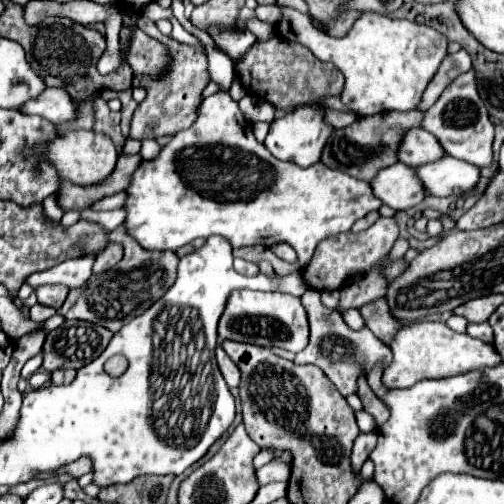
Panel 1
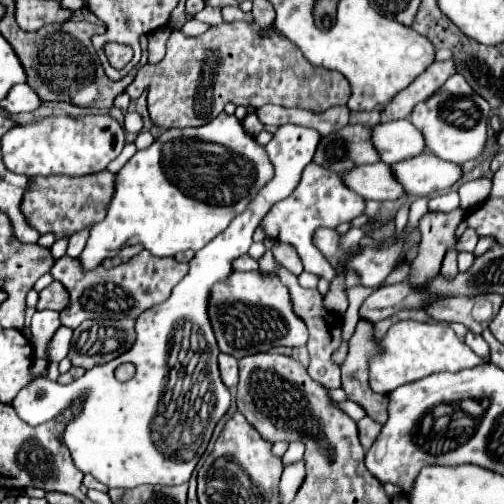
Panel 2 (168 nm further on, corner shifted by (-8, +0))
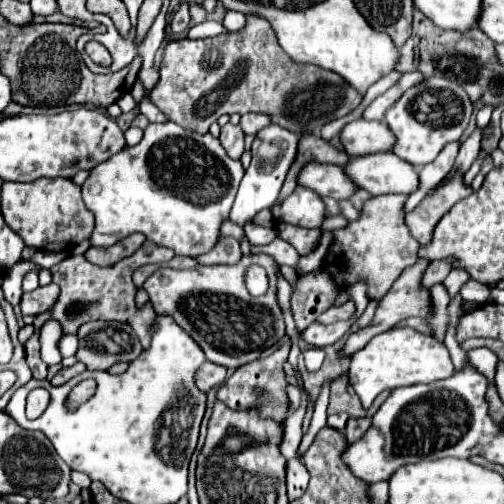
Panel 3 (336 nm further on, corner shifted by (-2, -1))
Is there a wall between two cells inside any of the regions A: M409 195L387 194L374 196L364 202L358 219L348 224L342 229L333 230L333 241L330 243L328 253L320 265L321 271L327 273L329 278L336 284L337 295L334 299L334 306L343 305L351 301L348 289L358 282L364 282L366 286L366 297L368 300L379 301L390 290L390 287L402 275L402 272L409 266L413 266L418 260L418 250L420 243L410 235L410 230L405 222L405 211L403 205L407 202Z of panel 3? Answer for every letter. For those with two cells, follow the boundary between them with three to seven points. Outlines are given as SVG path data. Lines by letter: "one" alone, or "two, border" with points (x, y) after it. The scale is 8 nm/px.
A: one

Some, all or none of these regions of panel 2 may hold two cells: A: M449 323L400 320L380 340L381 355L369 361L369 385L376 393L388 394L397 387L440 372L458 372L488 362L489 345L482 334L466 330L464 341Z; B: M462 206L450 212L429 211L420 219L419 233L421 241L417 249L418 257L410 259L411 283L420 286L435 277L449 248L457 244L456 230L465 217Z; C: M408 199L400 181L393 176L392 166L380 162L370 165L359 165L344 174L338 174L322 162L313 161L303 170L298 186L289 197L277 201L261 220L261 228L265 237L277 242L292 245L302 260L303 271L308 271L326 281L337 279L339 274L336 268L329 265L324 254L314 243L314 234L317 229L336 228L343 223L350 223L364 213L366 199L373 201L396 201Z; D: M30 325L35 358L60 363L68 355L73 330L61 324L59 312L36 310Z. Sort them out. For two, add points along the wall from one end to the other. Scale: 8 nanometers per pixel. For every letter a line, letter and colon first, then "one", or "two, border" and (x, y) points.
A: two, border (463, 341), (475, 352), (487, 359)
B: one
C: two, border (341, 174), (340, 178), (343, 182), (364, 200)
D: two, border (60, 323), (45, 344), (45, 356), (47, 359)

